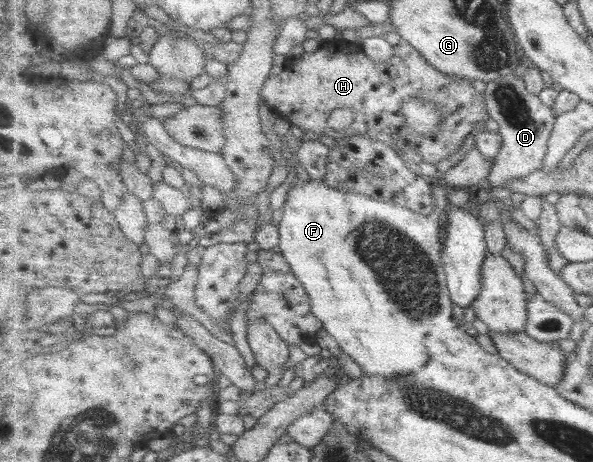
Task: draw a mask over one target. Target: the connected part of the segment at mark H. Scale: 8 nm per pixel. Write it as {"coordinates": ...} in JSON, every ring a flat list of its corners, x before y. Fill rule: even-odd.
{"coordinates":[[335,40,335,45,328,45,324,49,317,49,311,53,302,53,298,60,294,61,294,67,286,69,279,74,269,76,261,91,262,103,269,106,287,121,303,130,314,133,325,133,334,140,352,135,371,137,373,140,383,141,390,150,396,150,400,155,404,148,414,148,422,157,424,162,436,165,452,153,456,153,466,137,474,132,486,121,492,119,489,115,487,103,483,95,476,91,470,81,457,75,450,75,438,71,433,67,412,45,402,41,395,46,395,55,388,63,376,63,364,52,360,51,358,45,353,45],[412,95,421,95,427,99,433,99,441,109,446,112,445,122,434,136,420,135,418,131,410,129,402,115,403,102],[340,107,352,108,355,114,354,125,346,131,336,131,329,127,328,119,334,109]]}

